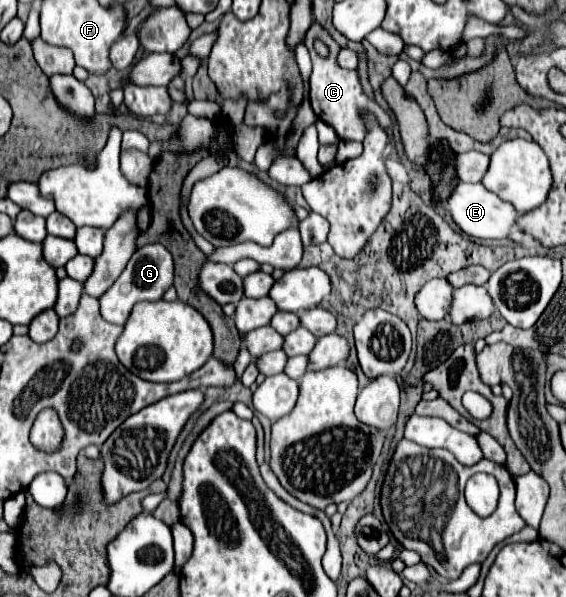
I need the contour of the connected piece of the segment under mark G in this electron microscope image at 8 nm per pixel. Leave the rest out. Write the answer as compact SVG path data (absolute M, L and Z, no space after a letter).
M146 244L134 252L124 272L118 276L118 280L100 296L100 314L110 324L124 324L128 320L128 314L136 302L142 300L160 300L168 286L172 286L174 278L174 264L172 254L164 244Z

